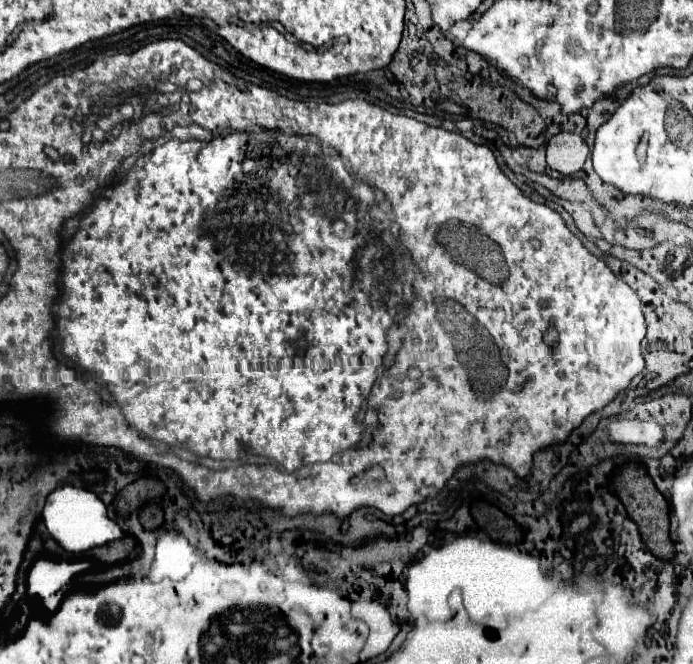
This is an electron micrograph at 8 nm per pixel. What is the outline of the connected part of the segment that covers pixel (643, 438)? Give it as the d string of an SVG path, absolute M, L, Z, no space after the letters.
M616 419L608 425L608 439L618 445L644 445L656 449L664 441L664 429L654 421Z

